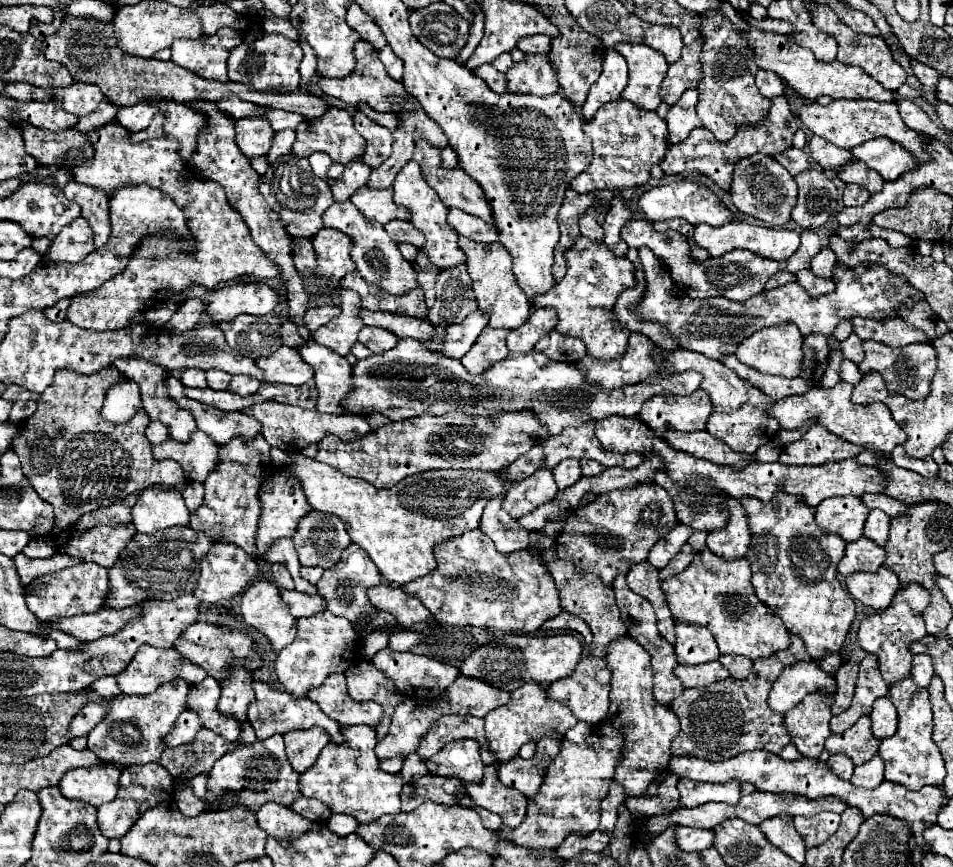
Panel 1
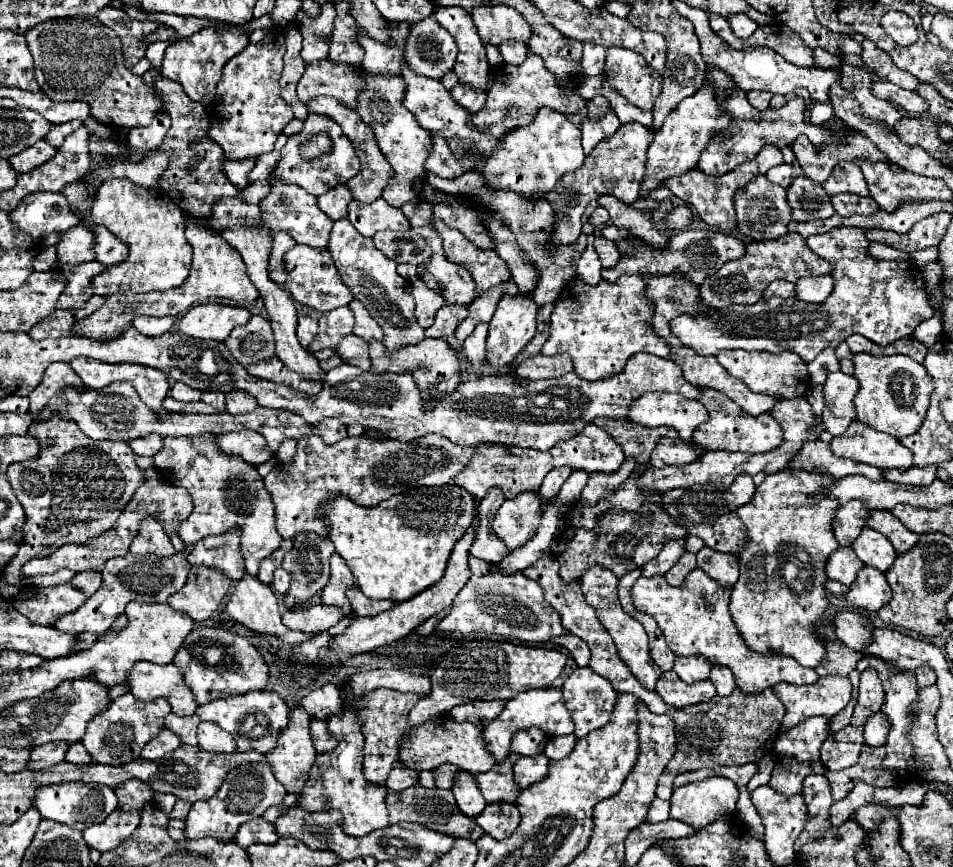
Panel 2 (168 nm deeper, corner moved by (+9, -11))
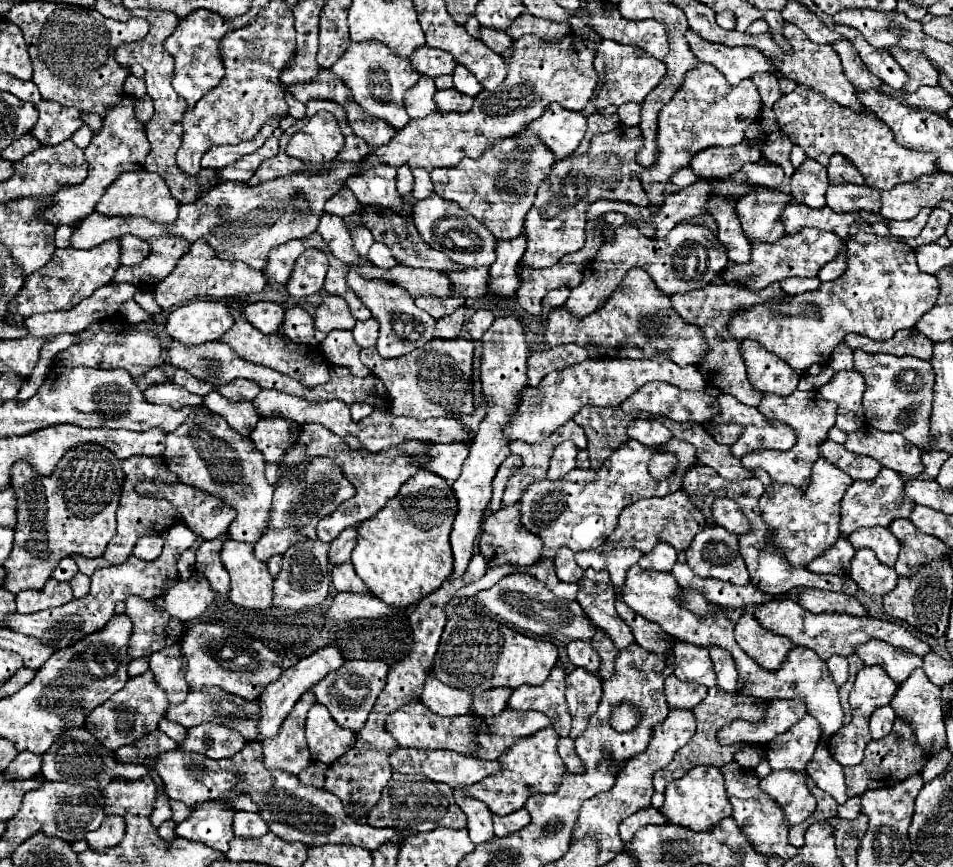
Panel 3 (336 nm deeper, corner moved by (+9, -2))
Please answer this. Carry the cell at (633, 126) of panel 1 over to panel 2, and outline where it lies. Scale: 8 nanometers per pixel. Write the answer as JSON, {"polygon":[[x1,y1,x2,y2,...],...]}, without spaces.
{"polygon":[[637,122,621,124,615,134,603,138,591,150,591,154,585,158,585,164,583,168,579,168,579,172,563,176,559,188,555,188,555,192,549,192,547,196,547,200,551,202,551,206,559,216,559,220,555,222,555,232,551,242,573,244,581,234,581,216,585,212,585,206,591,200,597,200,601,194,611,194,625,204,631,204,639,198,639,188,645,176,645,160,647,160,645,154,651,140,653,140,651,128]]}

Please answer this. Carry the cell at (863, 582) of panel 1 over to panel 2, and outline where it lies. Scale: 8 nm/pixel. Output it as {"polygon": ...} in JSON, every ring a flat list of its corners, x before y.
{"polygon":[[865,566,859,572,855,584,851,584,849,592,845,594,847,606,867,612,881,610,889,600,891,600,891,586,887,584,885,574,871,566]]}

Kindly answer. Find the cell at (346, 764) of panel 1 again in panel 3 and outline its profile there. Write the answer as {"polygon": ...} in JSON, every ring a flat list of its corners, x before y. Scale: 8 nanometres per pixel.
{"polygon":[[345,661,337,671,327,673,319,683,313,685,315,699,329,709,329,713,341,727,357,733,359,727,363,727,363,723,367,721,367,715,371,713,379,693,385,687,387,671,389,665,383,661]]}

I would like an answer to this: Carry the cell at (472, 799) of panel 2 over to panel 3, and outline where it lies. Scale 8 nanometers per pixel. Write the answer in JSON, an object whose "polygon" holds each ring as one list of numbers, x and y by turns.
{"polygon":[[455,789,455,799,457,805,463,809,463,813,467,815,467,831,469,831,469,839,479,845,485,843,489,839,493,839,493,821,491,821,491,811,487,811,485,803,479,803,475,799,463,799,463,791,465,789]]}

